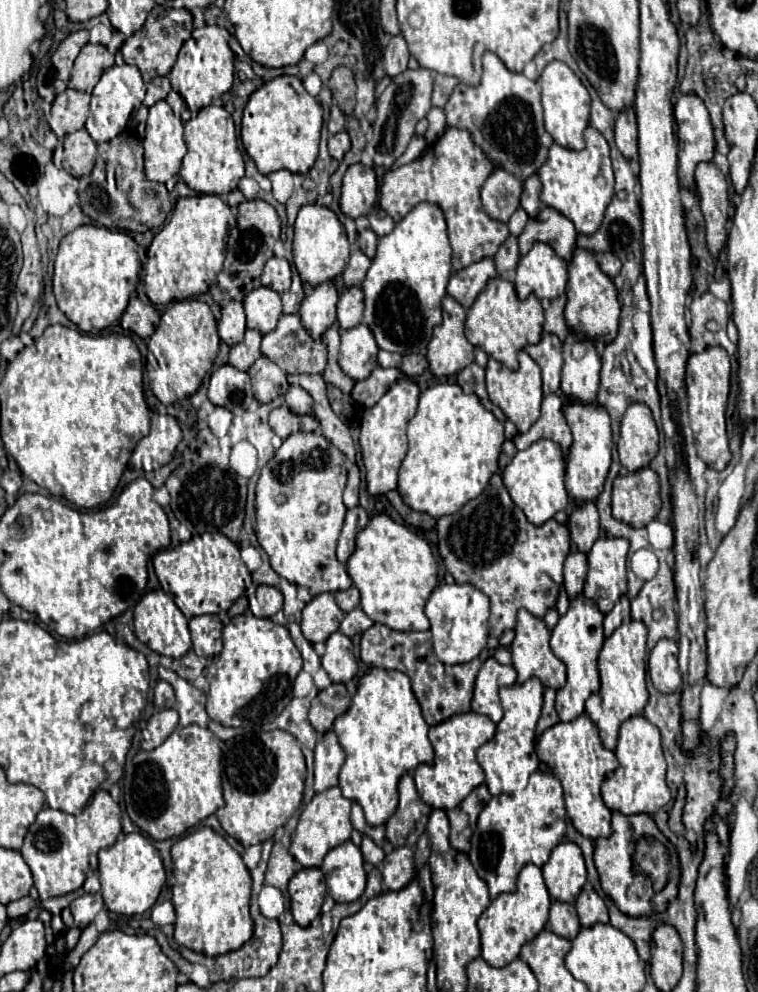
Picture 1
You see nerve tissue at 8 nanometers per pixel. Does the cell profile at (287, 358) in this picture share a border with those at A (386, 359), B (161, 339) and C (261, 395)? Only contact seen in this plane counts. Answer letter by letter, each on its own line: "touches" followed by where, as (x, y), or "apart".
A: apart
B: apart
C: touches (275, 364)

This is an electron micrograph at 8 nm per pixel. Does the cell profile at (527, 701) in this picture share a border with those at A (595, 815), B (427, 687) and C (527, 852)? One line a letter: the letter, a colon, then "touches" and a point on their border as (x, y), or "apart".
A: touches (536, 753)
B: apart
C: touches (517, 790)

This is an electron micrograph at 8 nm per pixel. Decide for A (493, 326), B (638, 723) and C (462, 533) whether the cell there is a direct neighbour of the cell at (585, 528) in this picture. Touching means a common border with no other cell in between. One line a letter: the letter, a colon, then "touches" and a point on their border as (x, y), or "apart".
A: apart
B: apart
C: touches (569, 536)

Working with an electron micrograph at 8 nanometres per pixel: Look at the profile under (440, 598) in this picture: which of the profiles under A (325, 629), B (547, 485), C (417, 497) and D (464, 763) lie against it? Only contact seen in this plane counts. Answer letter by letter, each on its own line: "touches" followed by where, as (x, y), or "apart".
A: apart
B: apart
C: apart
D: apart

